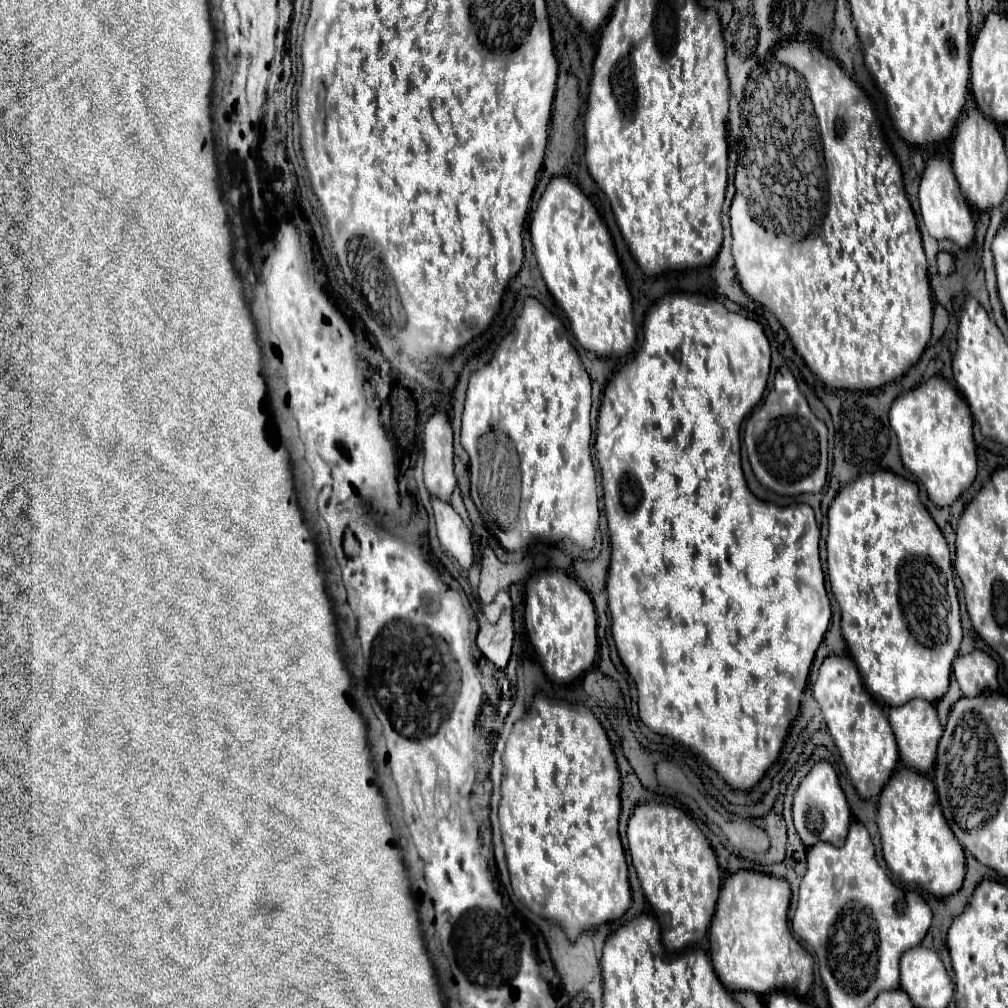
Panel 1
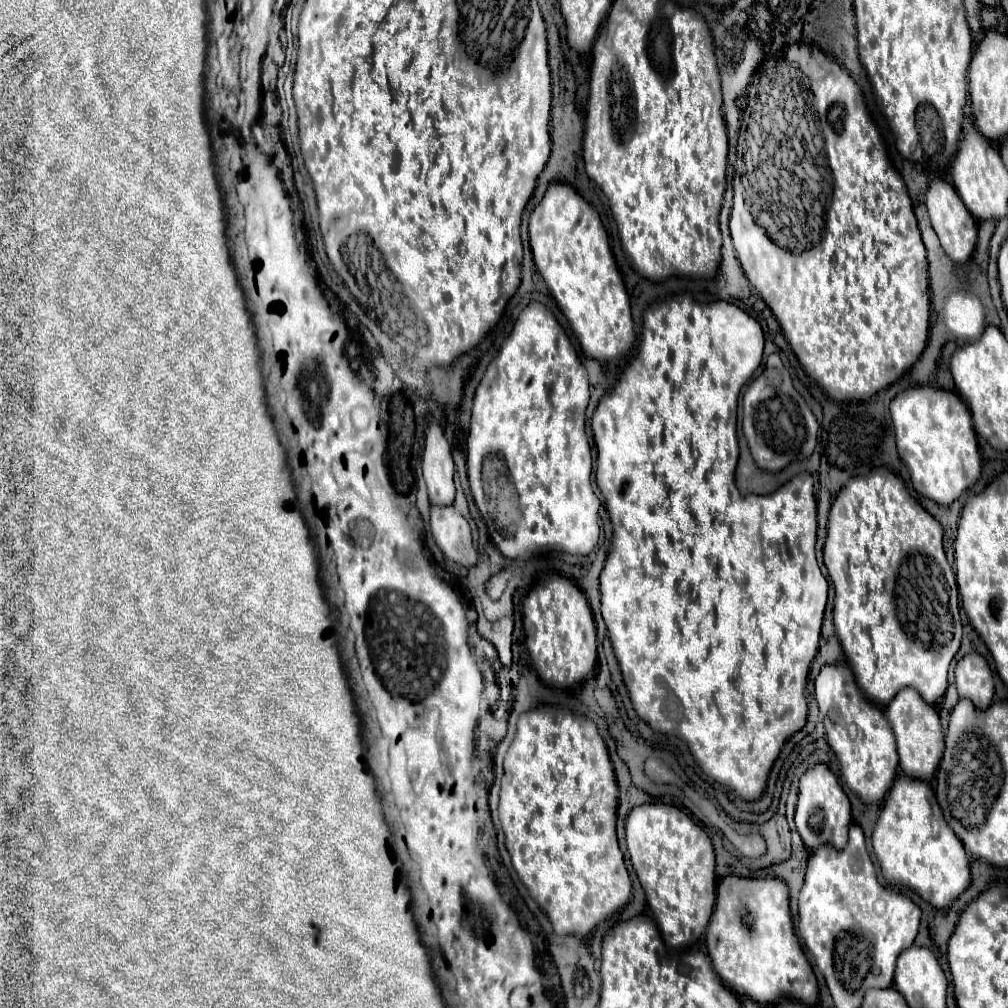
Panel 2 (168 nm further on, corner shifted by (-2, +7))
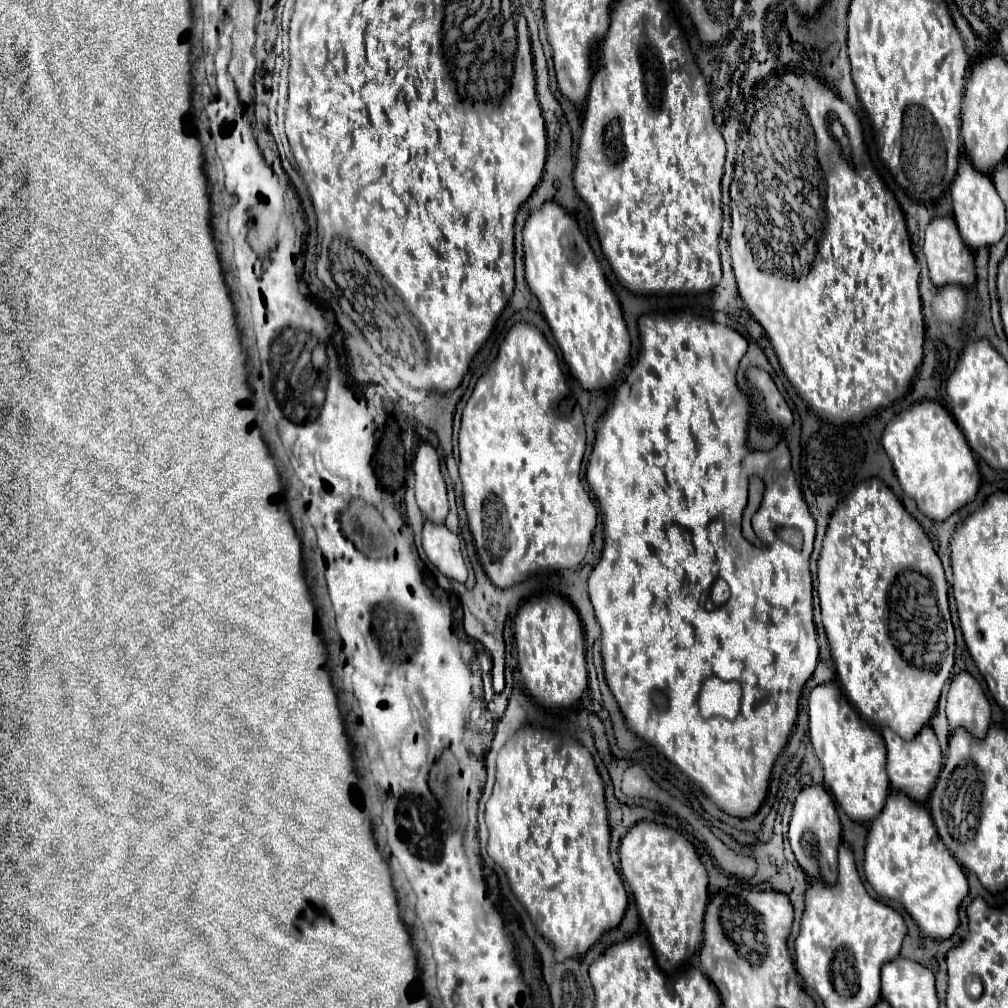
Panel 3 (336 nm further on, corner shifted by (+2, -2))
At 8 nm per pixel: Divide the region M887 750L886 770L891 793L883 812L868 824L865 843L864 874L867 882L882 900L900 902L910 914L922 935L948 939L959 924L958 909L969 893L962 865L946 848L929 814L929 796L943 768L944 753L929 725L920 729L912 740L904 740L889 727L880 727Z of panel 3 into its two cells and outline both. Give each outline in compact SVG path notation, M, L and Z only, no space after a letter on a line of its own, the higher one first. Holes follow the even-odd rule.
M929 725L920 729L912 740L904 740L889 727L880 727L880 733L887 750L886 770L893 791L908 793L912 800L928 804L929 796L935 788L939 774L943 768L944 753L938 738Z
M892 790L889 793L883 812L868 824L864 874L867 882L882 900L890 901L886 898L892 898L902 904L903 907L900 908L912 916L922 935L933 939L948 939L956 933L959 926L958 909L968 896L969 882L966 880L962 865L956 861L940 838L926 804L912 800L908 793L902 791Z

